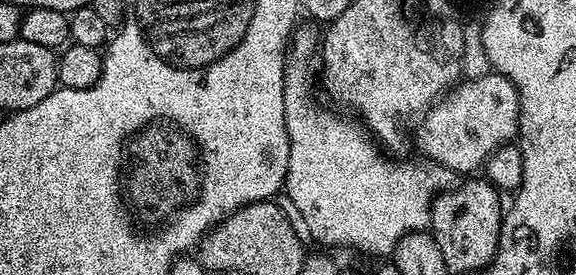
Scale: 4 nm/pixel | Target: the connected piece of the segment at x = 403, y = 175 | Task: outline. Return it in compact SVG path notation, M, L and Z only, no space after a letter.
M299 25L288 47L289 61L284 76L284 124L288 128L290 151L284 194L298 209L306 225L305 233L310 233L322 245L319 247L351 246L366 254L393 255L396 244L404 236L429 227L430 205L439 191L455 185L455 175L442 166L422 160L389 162L379 143L361 121L353 117L341 118L314 106L306 61L313 54L315 57L319 46L319 31Z

